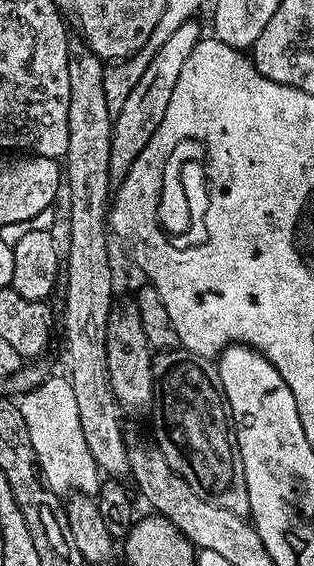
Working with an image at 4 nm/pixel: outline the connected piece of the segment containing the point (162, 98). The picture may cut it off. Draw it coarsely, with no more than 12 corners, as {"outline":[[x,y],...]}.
{"outline":[[200,19],[183,22],[147,62],[113,118],[110,181],[159,130]]}

